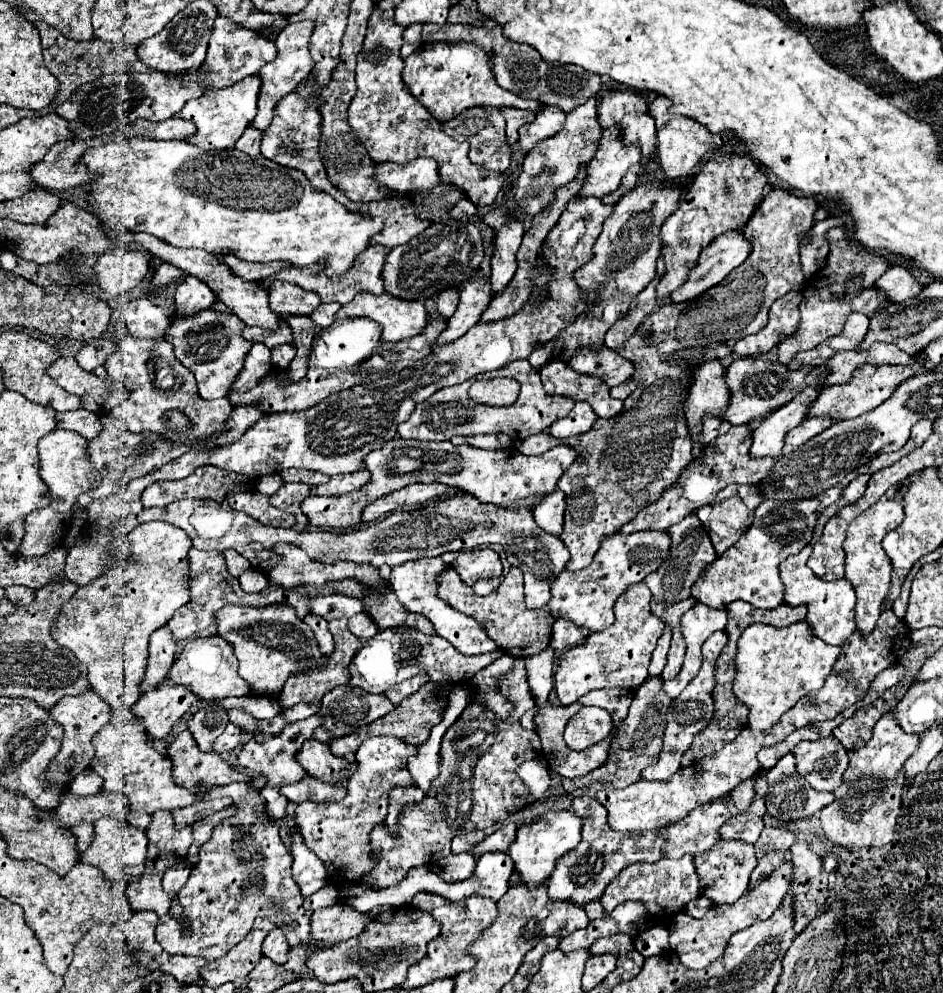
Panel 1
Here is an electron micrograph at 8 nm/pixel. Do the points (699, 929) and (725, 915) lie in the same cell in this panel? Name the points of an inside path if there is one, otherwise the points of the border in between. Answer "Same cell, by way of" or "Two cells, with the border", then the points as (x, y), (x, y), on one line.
Same cell, by way of (697, 926)

